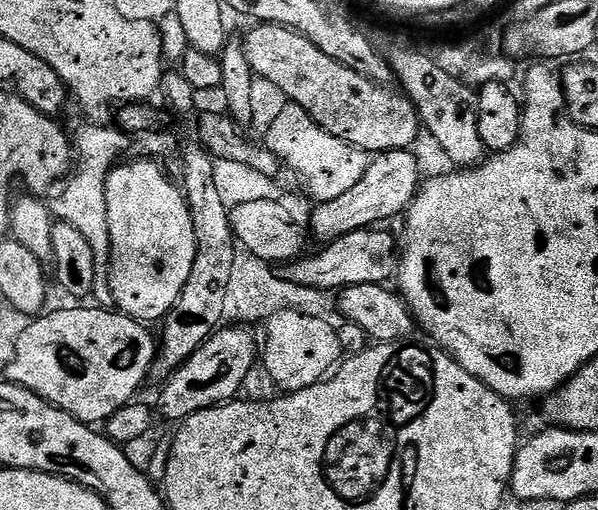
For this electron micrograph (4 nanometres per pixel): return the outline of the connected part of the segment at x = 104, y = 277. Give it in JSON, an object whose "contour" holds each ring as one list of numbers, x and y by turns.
{"contour":[[84,125,74,133,74,157,78,164,74,171,55,186,56,197,47,198,48,209,59,223,70,223,94,250,94,287,91,300,101,309,116,309,116,300,110,291,108,267,112,264,110,243,110,215,106,215,106,179,111,169,121,160,120,152,130,141,129,134,119,128,107,129,104,125]]}

